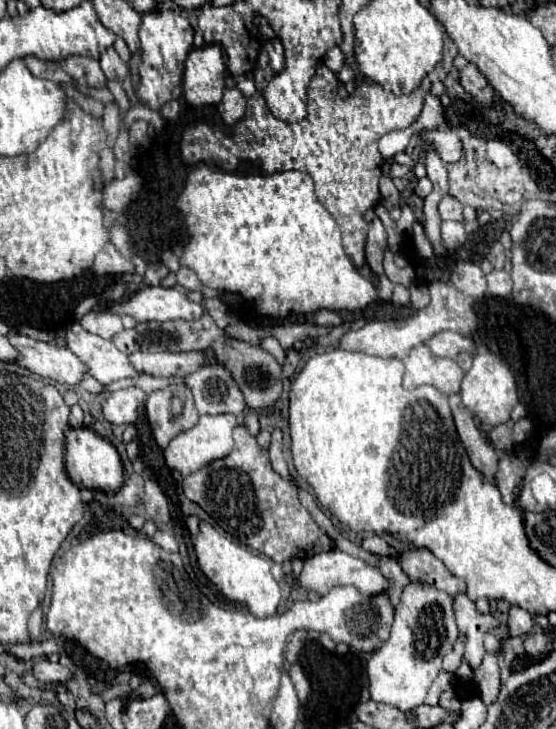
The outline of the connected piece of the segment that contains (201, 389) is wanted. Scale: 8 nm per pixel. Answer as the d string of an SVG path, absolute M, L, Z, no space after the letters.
M213 364L213 366L203 366L203 368L195 370L195 372L189 374L189 376L183 376L183 378L179 378L179 376L153 378L153 376L145 374L145 378L137 378L137 382L129 382L129 378L127 378L127 380L117 380L117 382L113 382L113 384L107 386L107 392L117 392L117 390L127 388L127 386L133 386L133 384L141 386L147 394L151 394L151 392L155 392L155 390L163 390L163 388L169 386L169 384L185 384L185 386L189 386L191 392L193 392L195 406L197 406L197 412L199 412L199 414L223 414L223 412L229 412L229 414L241 416L243 410L245 410L245 400L243 400L241 390L237 390L237 386L235 386L231 374L229 374L223 366L217 366L217 364Z

